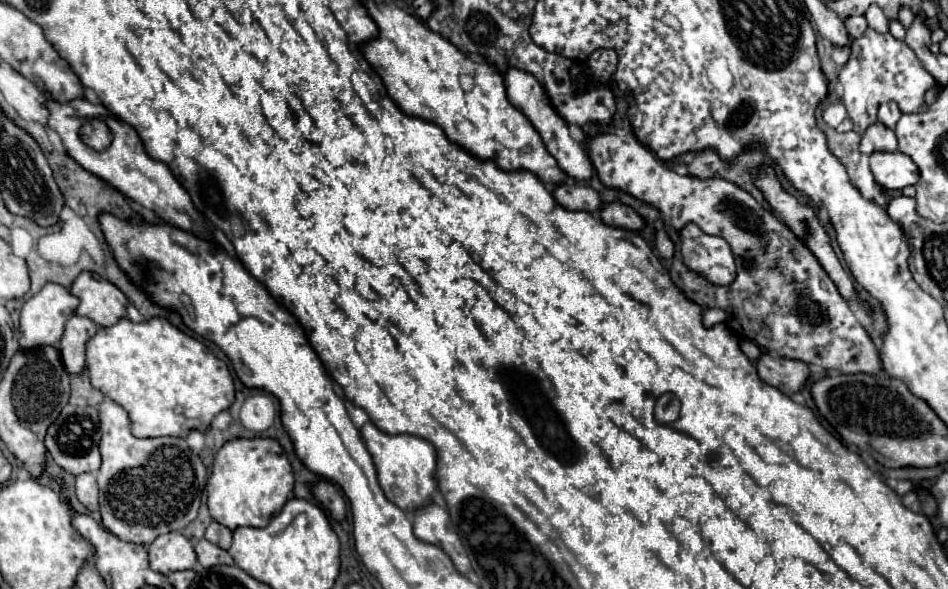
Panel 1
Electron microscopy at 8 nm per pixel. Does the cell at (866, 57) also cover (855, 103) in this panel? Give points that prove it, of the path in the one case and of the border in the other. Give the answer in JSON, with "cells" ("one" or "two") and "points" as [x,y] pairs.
{"cells":"one","points":[[857,103]]}

